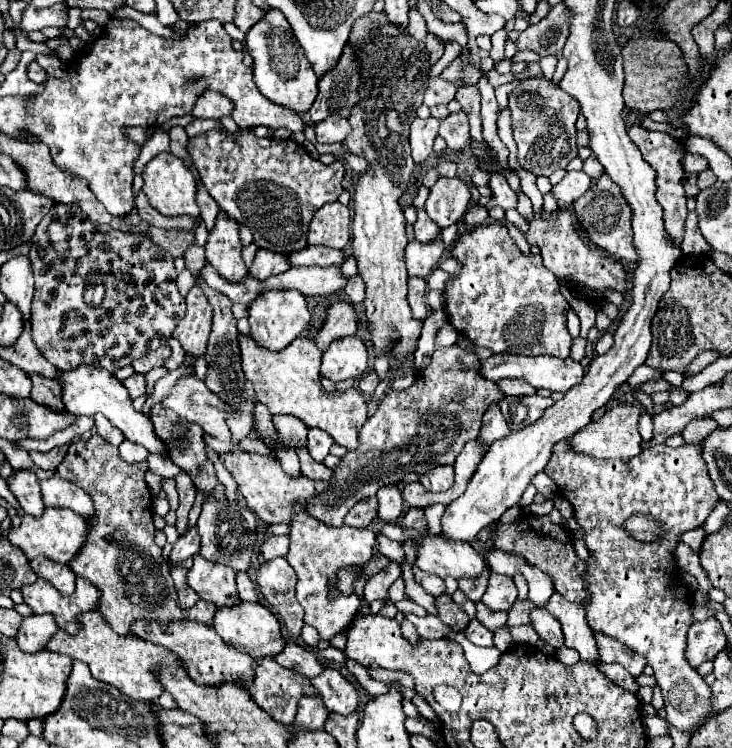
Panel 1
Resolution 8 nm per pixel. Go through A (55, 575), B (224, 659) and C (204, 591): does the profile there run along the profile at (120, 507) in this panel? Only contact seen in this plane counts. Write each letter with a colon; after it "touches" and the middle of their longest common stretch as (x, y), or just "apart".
A: touches (72, 570)
B: touches (167, 621)
C: touches (209, 601)

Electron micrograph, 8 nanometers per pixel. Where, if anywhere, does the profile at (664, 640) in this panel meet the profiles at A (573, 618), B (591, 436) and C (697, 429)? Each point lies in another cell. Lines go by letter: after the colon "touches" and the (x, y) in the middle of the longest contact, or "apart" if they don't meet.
A: touches (585, 619)
B: touches (600, 457)
C: touches (692, 444)

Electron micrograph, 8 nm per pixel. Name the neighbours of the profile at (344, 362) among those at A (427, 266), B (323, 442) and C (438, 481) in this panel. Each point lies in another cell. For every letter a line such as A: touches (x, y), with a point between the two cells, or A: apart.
A: apart
B: apart
C: apart

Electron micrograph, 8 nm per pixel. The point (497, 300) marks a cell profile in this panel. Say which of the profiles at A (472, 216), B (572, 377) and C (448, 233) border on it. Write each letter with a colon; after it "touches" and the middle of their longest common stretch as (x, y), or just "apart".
A: touches (477, 225)
B: touches (532, 355)
C: touches (454, 242)

